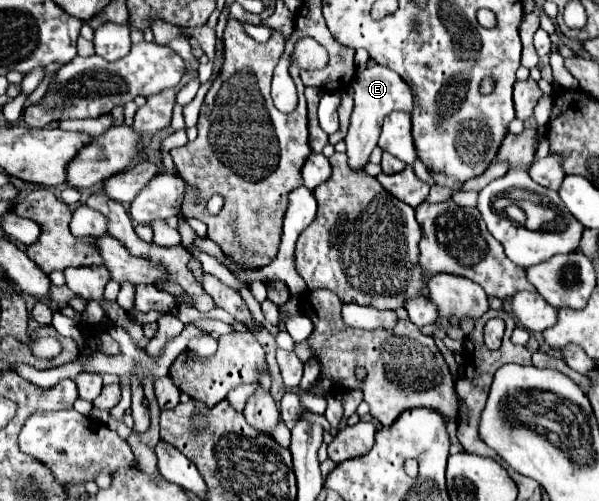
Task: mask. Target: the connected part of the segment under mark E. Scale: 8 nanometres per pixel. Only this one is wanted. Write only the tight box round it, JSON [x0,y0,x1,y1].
[344,65,414,169]

